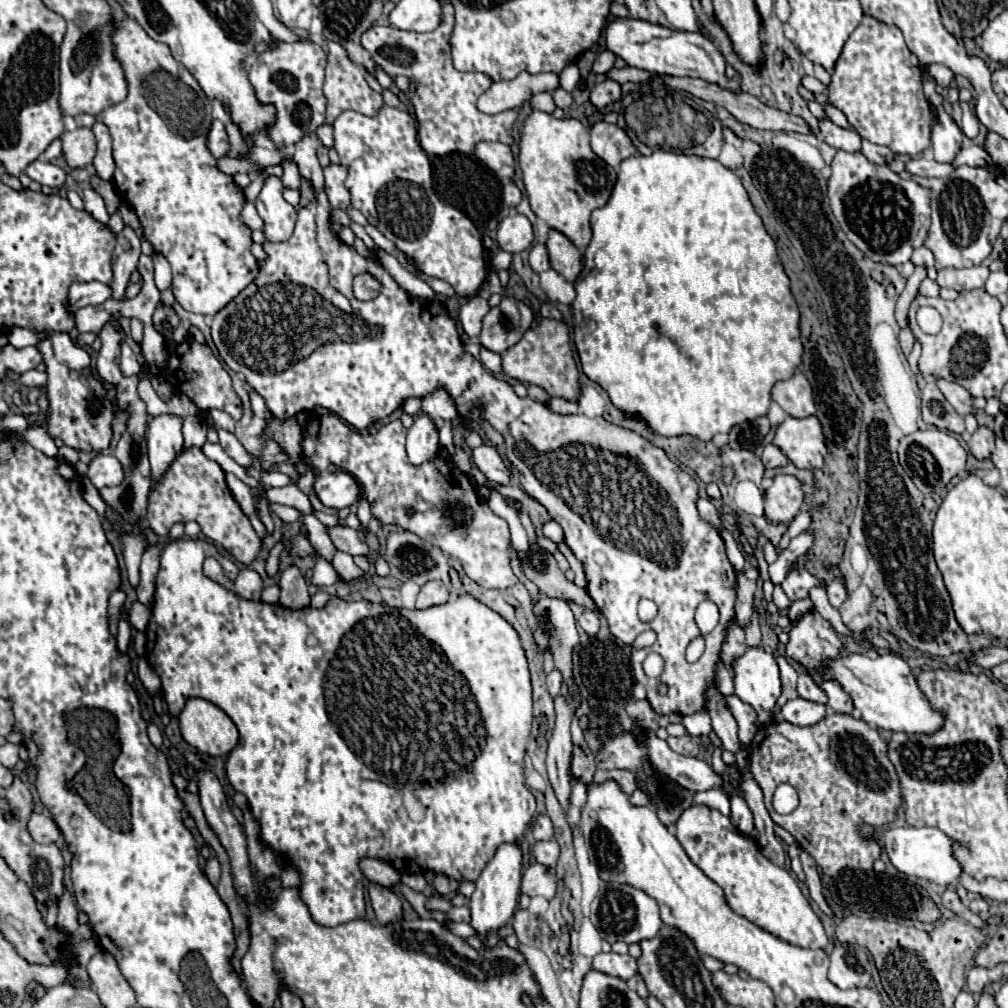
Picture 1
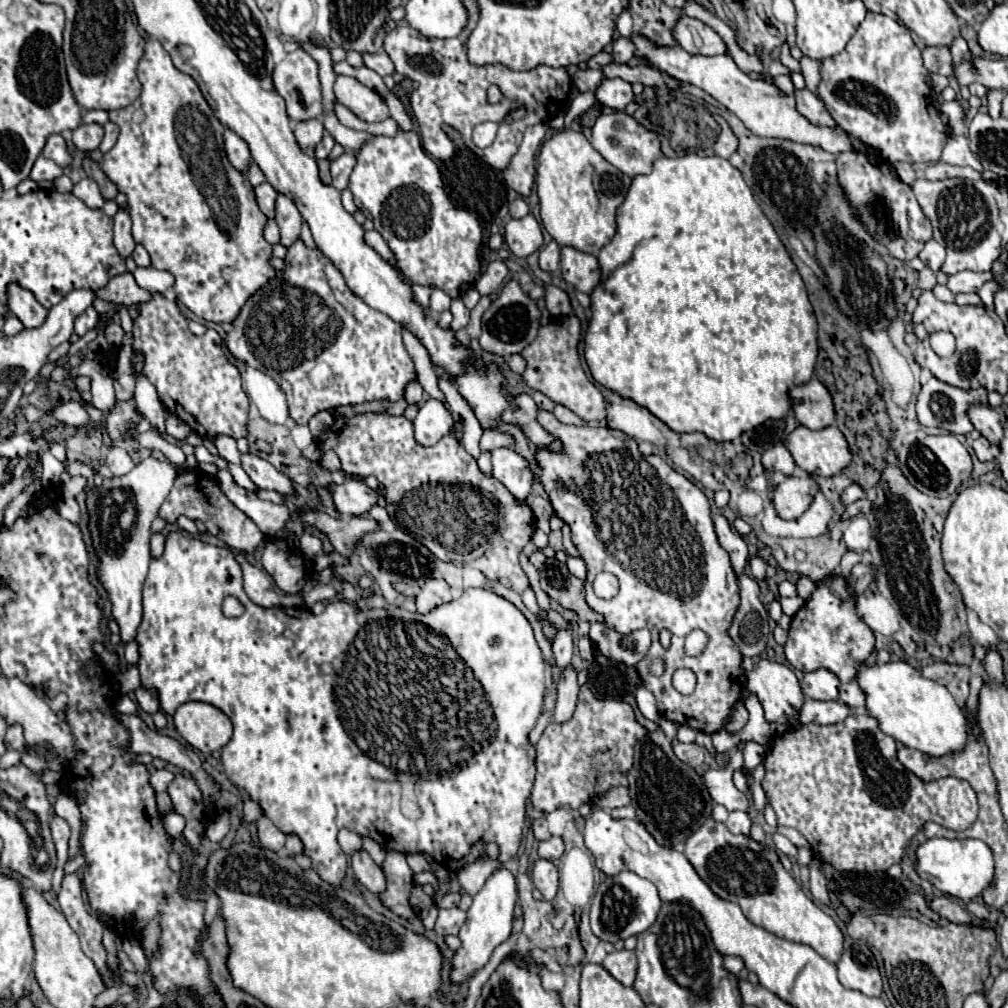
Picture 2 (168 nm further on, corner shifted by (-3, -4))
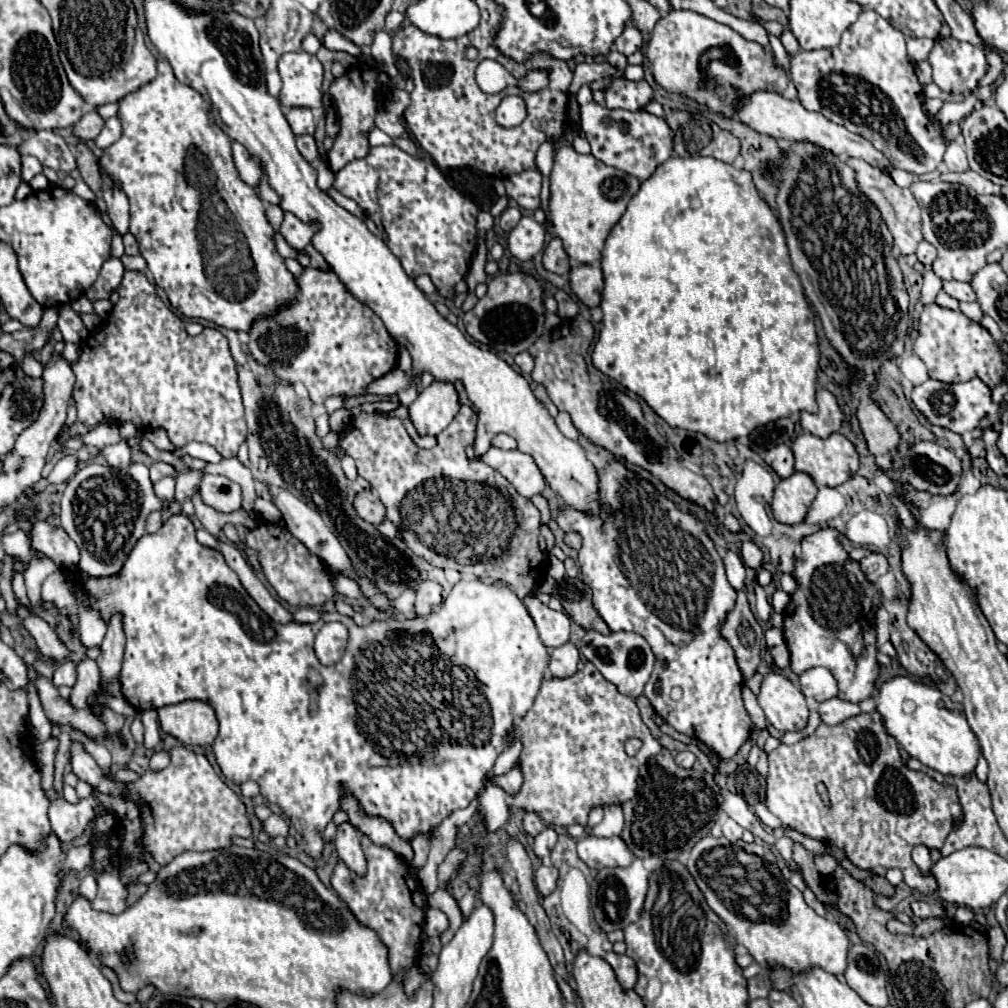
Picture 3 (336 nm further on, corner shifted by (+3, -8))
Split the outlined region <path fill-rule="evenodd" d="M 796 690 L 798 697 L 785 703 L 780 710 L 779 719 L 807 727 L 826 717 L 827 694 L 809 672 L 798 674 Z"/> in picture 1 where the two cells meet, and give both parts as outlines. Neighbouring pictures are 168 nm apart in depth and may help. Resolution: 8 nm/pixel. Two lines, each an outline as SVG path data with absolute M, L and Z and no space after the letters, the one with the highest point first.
M809 672L798 674L796 690L798 697L807 699L807 701L819 704L827 703L827 694L821 689L818 681L814 680Z
M796 697L785 703L780 710L779 719L788 721L792 725L807 727L815 725L818 721L826 717L828 712L826 704L807 701L802 697Z

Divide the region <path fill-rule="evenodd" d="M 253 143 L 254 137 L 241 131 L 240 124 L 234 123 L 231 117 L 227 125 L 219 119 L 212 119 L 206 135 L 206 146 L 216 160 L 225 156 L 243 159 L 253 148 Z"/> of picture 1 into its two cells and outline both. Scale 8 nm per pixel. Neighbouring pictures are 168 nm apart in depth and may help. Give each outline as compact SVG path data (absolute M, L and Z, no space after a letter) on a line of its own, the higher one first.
M231 117L225 125L225 130L229 139L226 156L233 159L243 159L253 148L254 137L241 131L240 124L234 123Z
M212 119L208 135L206 135L206 146L216 160L226 156L229 148L229 139L226 135L225 124L219 119Z

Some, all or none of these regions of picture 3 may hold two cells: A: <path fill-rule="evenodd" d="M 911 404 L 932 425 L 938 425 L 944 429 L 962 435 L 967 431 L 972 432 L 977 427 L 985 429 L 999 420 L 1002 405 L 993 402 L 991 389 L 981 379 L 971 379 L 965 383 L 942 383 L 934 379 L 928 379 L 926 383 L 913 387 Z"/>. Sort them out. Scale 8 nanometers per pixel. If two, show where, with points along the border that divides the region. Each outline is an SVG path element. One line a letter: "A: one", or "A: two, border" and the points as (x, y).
A: one

